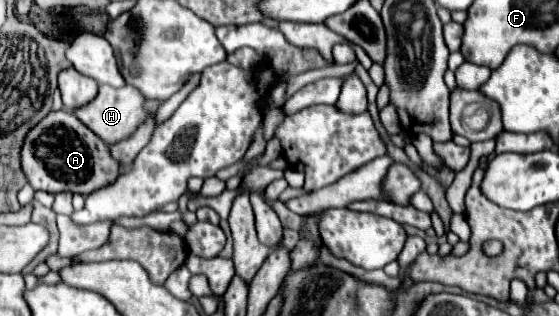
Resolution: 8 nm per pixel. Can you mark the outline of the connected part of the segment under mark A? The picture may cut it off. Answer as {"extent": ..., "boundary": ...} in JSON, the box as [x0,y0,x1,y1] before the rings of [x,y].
{"extent":[20,111,120,195],"boundary":[[[50,111],[36,127],[32,127],[28,137],[24,137],[20,161],[28,183],[34,189],[48,193],[70,191],[90,195],[116,181],[120,175],[120,165],[112,159],[108,145],[100,141],[96,133],[88,131],[88,127],[70,111]]]}

